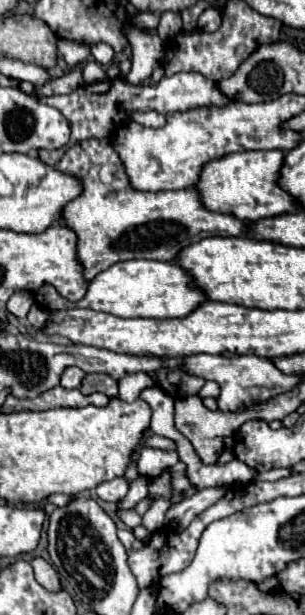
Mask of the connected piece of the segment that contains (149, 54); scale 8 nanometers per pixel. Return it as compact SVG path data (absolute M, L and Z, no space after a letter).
M137 28L127 30L131 42L131 72L125 76L127 82L143 82L155 68L163 64L165 44L157 34L147 34Z

